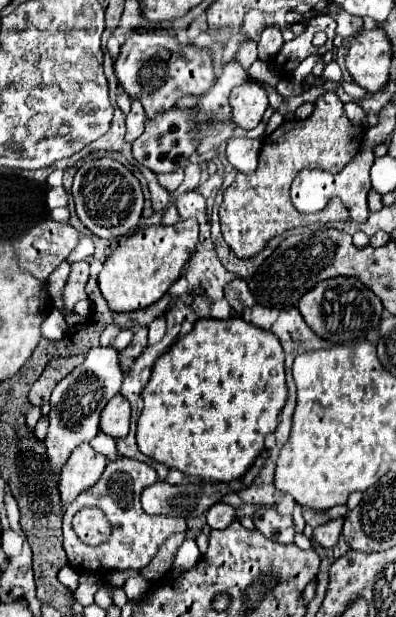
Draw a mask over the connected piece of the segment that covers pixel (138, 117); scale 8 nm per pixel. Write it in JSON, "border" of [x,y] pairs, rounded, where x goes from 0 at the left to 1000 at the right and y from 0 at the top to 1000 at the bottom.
{"border":[[[336,162],[331,182],[321,185],[321,217],[316,217],[321,230],[336,230],[341,224],[351,224],[361,217],[366,194],[371,194],[371,188],[361,182],[361,172],[351,169],[351,162]]]}

